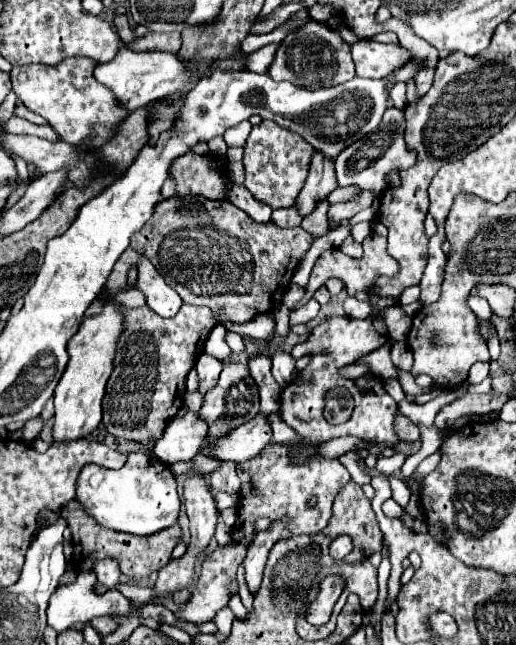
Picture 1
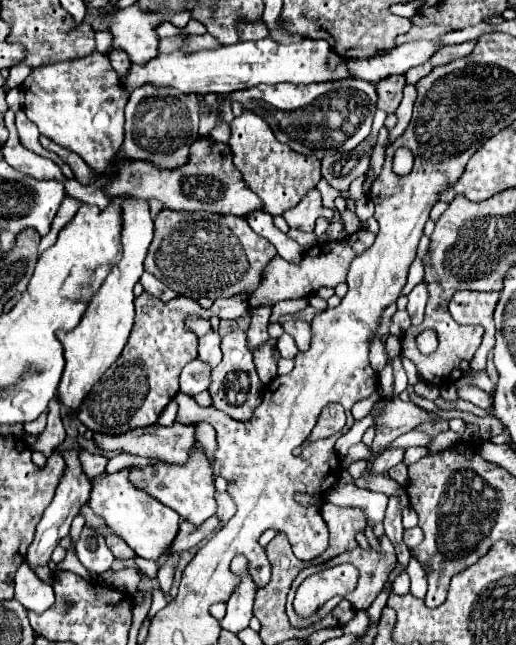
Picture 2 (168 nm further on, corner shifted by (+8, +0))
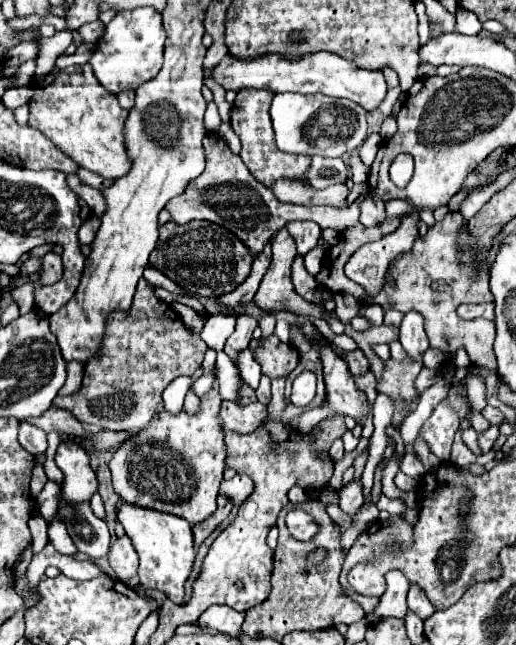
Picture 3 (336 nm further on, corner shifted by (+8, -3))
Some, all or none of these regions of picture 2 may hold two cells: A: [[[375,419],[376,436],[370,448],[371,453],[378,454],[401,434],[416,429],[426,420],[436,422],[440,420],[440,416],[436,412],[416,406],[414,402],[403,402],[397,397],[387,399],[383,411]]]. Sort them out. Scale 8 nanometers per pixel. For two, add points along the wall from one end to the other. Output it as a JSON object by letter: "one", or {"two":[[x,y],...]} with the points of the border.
{"A":"one"}

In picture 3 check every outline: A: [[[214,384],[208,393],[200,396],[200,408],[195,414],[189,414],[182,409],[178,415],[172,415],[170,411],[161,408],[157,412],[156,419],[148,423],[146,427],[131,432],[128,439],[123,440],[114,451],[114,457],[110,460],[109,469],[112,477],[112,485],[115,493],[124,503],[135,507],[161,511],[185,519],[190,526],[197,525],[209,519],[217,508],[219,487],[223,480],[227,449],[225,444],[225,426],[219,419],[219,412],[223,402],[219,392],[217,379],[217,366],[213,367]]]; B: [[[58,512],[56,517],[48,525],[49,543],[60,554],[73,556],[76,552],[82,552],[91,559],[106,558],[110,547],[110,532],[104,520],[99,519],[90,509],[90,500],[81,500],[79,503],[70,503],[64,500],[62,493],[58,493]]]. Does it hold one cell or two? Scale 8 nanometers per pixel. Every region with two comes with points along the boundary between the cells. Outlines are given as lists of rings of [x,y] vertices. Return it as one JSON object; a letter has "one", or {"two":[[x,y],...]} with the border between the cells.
{"A":"one","B":{"two":[[55,517],[64,525],[67,534],[78,550]]}}

